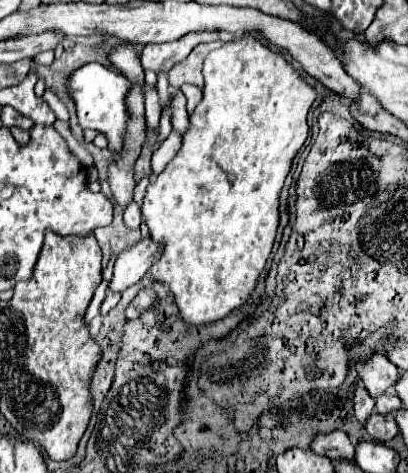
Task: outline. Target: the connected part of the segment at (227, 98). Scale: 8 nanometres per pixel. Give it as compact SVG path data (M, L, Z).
M244 34L212 50L204 62L204 98L190 114L190 126L182 136L182 148L162 174L146 188L142 220L150 236L164 244L162 258L148 276L170 284L182 318L202 326L222 320L240 308L256 288L256 280L272 252L278 228L278 194L290 172L292 160L308 138L308 110L316 90L286 62L280 50L272 50L260 38Z

